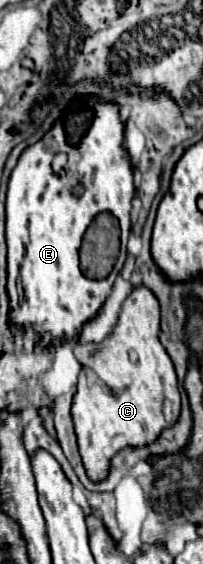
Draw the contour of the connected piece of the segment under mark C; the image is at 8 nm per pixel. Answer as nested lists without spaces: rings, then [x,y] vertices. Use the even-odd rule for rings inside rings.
[[[134,287],[132,293],[124,299],[122,309],[118,313],[118,321],[104,341],[84,343],[78,339],[74,343],[74,355],[82,363],[82,371],[78,377],[78,389],[74,393],[70,413],[72,413],[84,467],[90,479],[94,481],[100,481],[108,475],[110,459],[120,449],[124,449],[126,445],[142,447],[152,443],[162,433],[162,429],[172,425],[180,415],[180,393],[178,393],[176,371],[166,349],[158,341],[158,331],[160,331],[160,305],[156,295],[148,287]],[[162,399],[168,399],[172,405],[170,417],[164,415]]]

